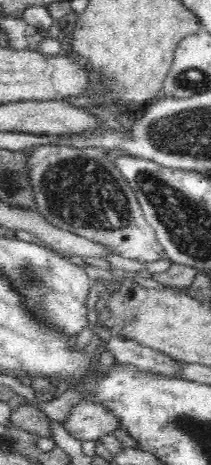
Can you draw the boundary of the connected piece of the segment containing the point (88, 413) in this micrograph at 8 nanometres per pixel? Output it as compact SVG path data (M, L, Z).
M82 400L74 406L63 423L64 429L78 440L96 441L99 437L123 429L119 419L99 403Z

